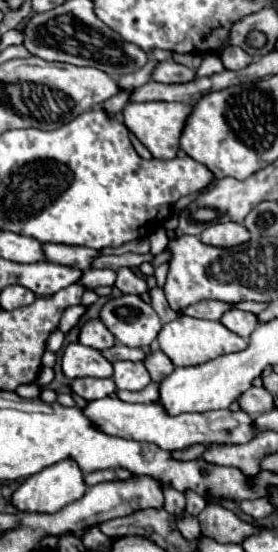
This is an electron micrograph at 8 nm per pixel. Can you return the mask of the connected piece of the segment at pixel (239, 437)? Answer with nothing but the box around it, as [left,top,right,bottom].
[83,398,257,450]

